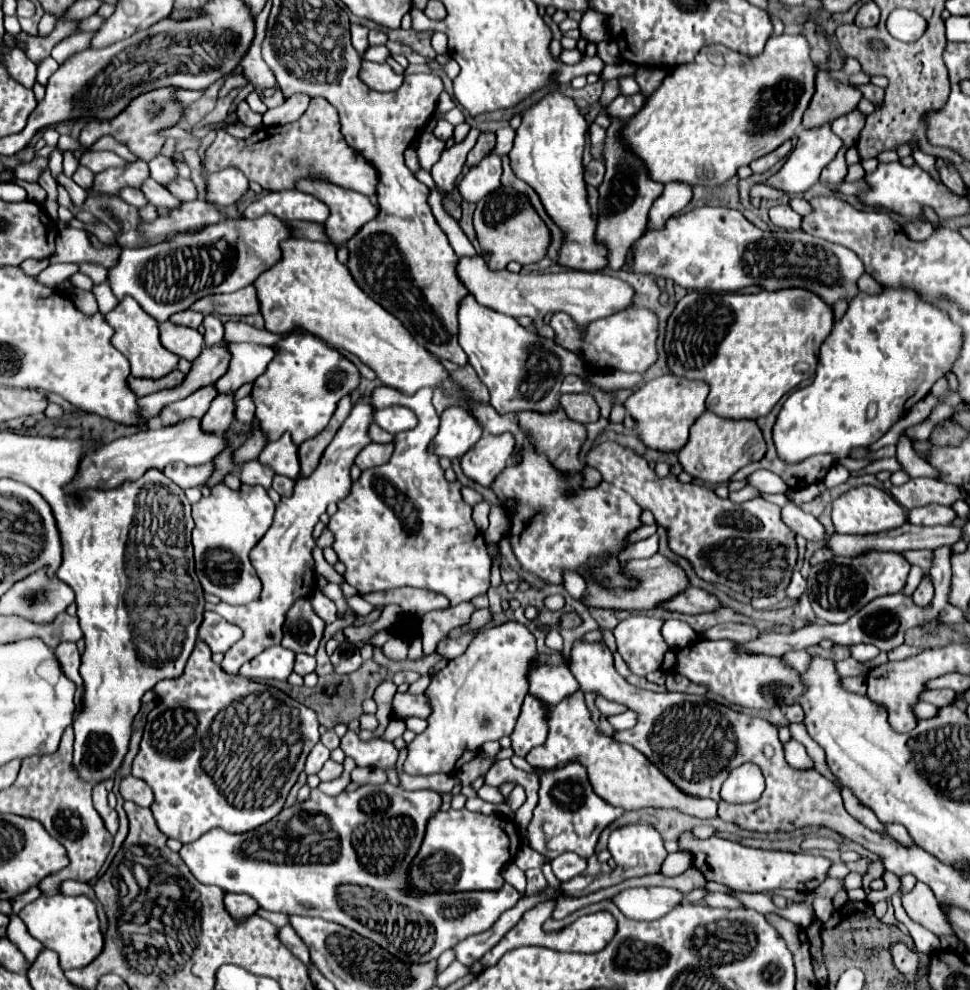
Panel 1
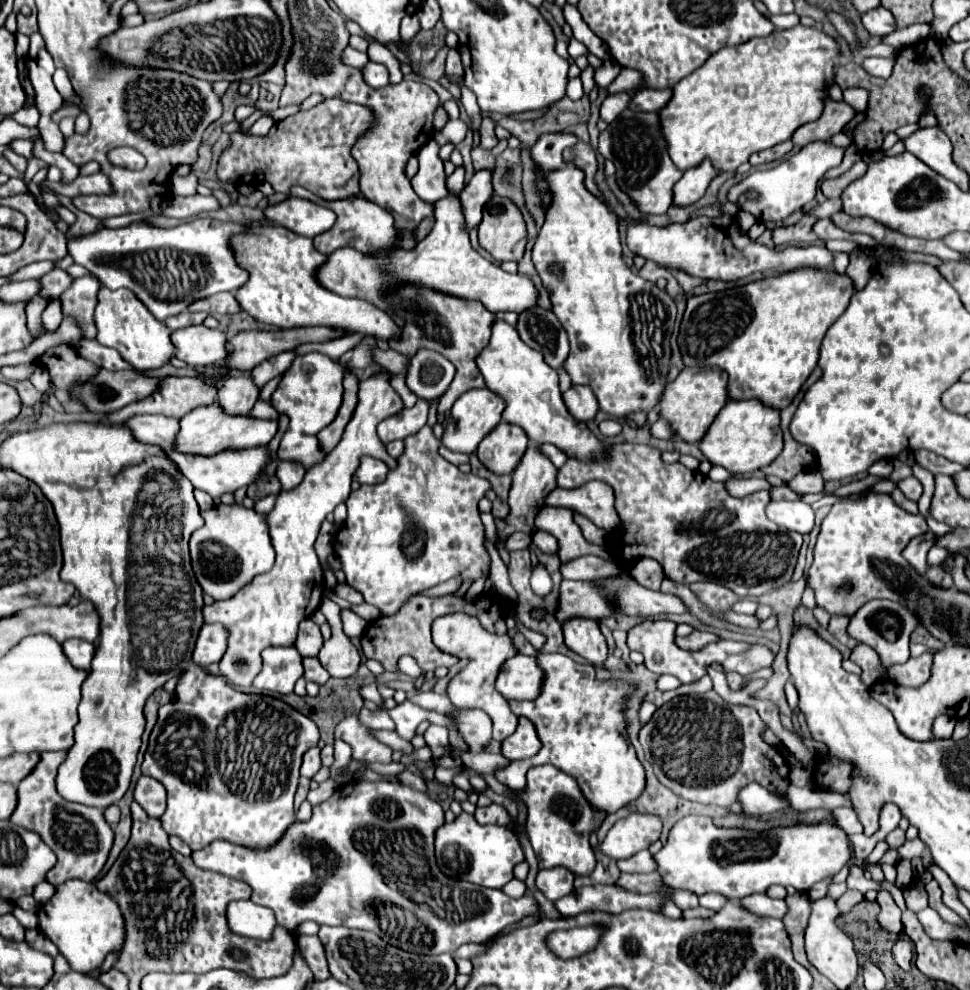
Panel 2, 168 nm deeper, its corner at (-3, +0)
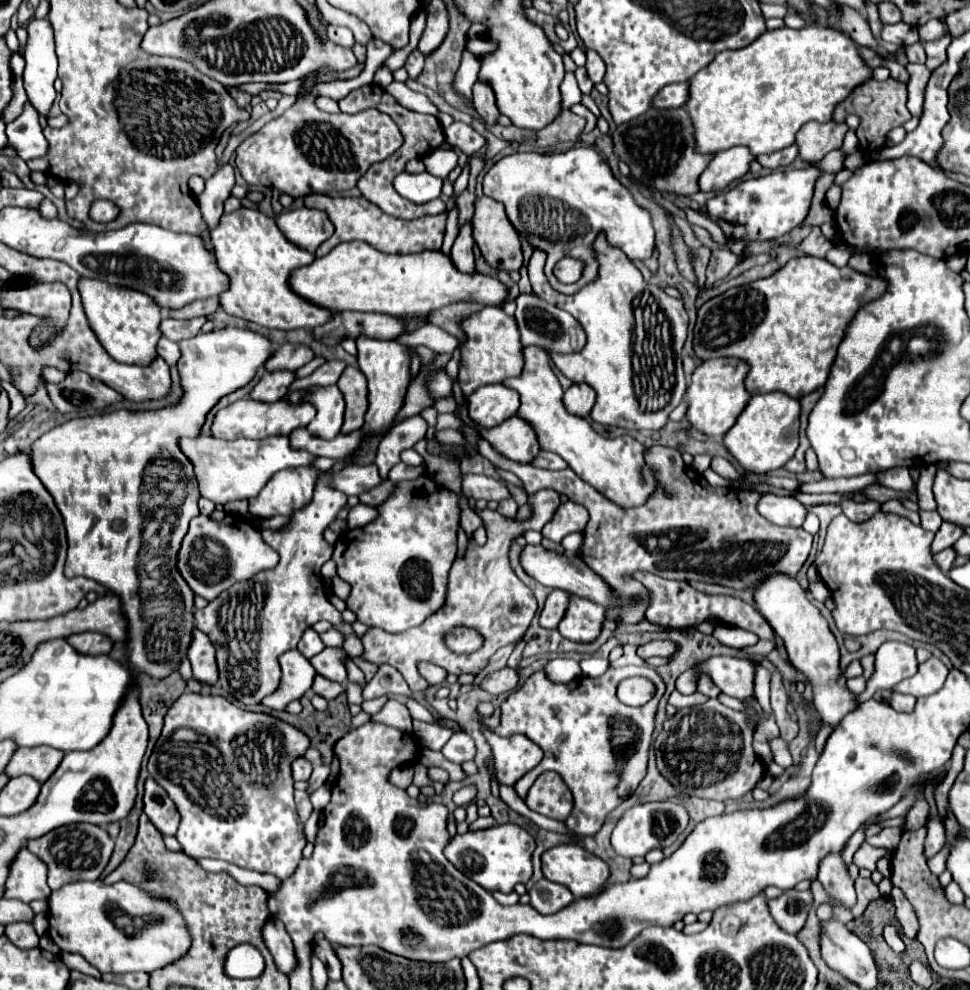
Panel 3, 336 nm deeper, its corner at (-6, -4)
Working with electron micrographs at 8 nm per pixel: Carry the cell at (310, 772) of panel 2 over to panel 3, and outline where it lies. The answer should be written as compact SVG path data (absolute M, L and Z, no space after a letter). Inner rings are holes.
M303 757L295 759L295 761L291 763L293 781L307 781L307 777L311 775L311 769L313 769L313 765L311 765L307 759L303 759Z

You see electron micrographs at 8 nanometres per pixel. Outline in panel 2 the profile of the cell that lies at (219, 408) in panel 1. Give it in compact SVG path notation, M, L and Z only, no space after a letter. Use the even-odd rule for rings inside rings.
M230 377L218 389L218 405L228 415L246 415L258 401L260 389L250 377Z

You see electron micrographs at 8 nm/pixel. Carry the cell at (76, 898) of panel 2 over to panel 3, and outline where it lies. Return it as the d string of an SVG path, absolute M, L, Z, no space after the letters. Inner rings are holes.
M101 879L97 881L77 881L71 885L63 885L49 897L49 935L61 947L61 951L83 955L93 967L101 973L129 973L129 971L155 971L163 969L181 957L187 955L191 947L191 933L179 909L165 899L159 899L139 887L133 887L125 881L107 885ZM123 909L131 919L143 917L145 923L145 939L153 947L139 947L139 937L127 935L123 929L115 925L115 913ZM135 949L139 953L149 953L157 957L135 957Z

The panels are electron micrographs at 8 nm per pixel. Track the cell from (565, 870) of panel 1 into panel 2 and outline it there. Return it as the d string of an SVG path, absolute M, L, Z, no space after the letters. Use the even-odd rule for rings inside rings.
M552 867L552 869L540 869L536 877L536 887L544 893L546 899L556 901L572 891L574 873L566 867Z

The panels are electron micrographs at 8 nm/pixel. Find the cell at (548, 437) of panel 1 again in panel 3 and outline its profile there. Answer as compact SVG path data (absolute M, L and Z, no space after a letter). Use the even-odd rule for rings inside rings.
M541 489L535 495L529 495L529 505L533 507L533 515L529 521L523 521L523 523L515 519L505 519L497 511L475 507L475 513L487 525L487 543L477 545L475 541L469 541L467 551L455 559L449 573L449 589L447 589L447 601L443 609L439 609L439 613L433 613L427 621L423 621L423 625L411 627L397 635L385 633L383 629L369 629L361 639L365 647L363 659L377 665L383 665L383 663L393 665L405 677L407 685L413 691L419 691L419 689L425 689L425 679L419 679L419 671L417 671L417 665L421 661L435 663L443 667L447 673L453 673L459 677L461 673L483 671L489 657L497 649L509 643L523 641L523 635L531 625L531 619L535 617L537 601L531 589L523 585L521 579L513 573L509 565L509 545L517 535L521 535L527 529L535 529L535 531L543 529L543 525L553 517L555 509L559 507L559 493L551 489ZM457 625L465 625L467 629L477 629L477 633L485 639L485 643L469 655L455 655L445 645L445 635Z

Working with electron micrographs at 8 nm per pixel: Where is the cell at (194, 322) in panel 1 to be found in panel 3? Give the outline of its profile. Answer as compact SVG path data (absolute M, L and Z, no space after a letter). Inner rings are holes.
M165 317L159 325L159 331L163 337L171 339L171 341L183 341L189 337L195 337L201 331L201 325L205 323L205 317L197 317L197 319L187 319L187 321L179 321L179 319L171 319Z

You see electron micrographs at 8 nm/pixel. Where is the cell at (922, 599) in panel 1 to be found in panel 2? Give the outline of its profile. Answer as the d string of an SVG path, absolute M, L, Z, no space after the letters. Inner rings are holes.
M936 565L936 567L928 567L928 571L926 571L926 579L928 579L932 585L936 585L936 587L944 587L944 589L948 589L948 587L954 585L954 583L952 583L952 577L950 577L940 565Z

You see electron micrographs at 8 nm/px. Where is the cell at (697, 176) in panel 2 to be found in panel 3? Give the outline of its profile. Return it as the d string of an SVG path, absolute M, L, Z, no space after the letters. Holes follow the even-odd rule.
M731 147L727 151L719 151L699 177L701 191L725 189L729 183L747 175L753 161L755 157L747 147Z

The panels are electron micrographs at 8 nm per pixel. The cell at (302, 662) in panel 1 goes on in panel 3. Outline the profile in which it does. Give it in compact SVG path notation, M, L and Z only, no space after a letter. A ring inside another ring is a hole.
M315 677L315 681L313 681L313 691L317 693L317 695L321 695L321 697L325 697L327 701L333 701L333 699L337 699L339 697L339 693L343 693L345 691L345 687L343 685L339 685L339 683L333 683L333 681L327 681L325 677Z

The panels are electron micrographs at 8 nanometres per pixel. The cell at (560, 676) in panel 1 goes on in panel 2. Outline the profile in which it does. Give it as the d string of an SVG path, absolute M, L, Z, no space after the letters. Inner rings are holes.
M516 655L502 665L496 689L506 699L534 701L542 691L542 683L544 669L538 665L538 659L528 655Z

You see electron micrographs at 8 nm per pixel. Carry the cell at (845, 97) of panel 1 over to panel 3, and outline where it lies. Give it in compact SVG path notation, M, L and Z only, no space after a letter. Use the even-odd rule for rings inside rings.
M807 123L797 133L799 157L807 163L821 161L829 151L839 149L843 137L847 133L847 125L837 123Z

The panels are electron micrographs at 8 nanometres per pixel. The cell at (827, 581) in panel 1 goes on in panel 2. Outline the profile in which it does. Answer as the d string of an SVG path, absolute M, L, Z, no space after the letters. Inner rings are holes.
M928 531L928 533L920 535L920 537L914 537L906 545L906 549L902 551L902 557L914 567L914 571L918 575L924 575L926 573L926 553L928 553L928 549L932 545L934 545L934 533Z

